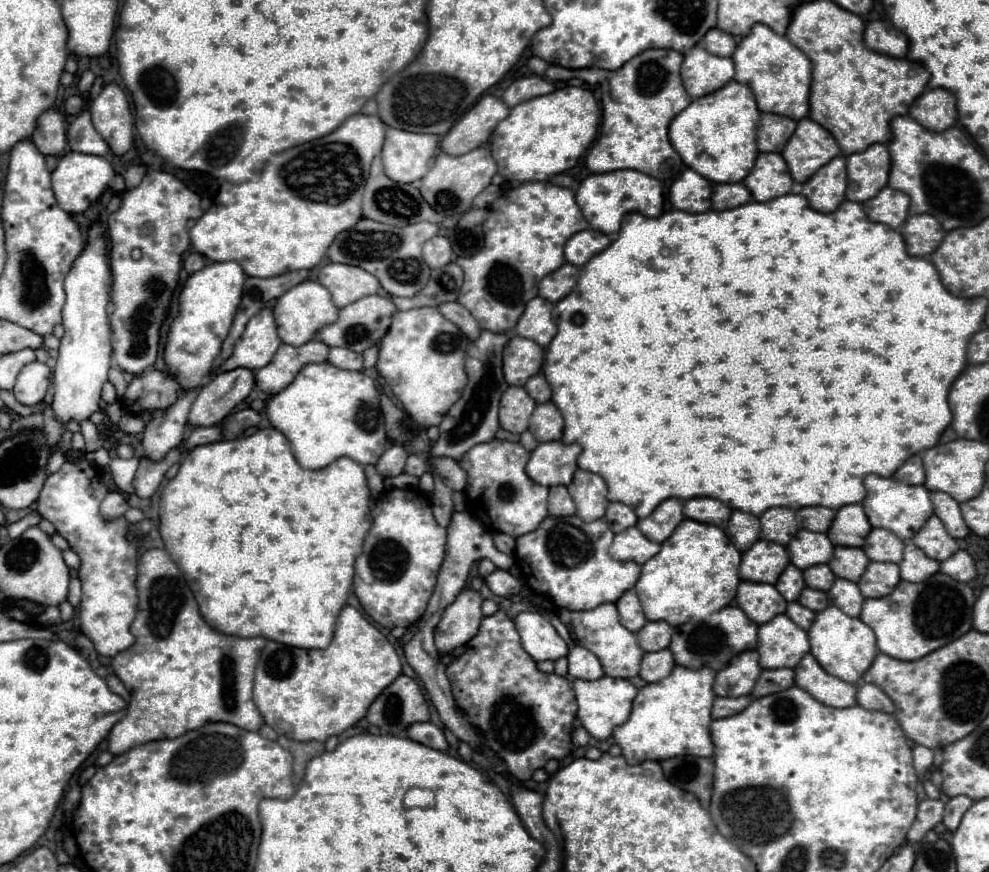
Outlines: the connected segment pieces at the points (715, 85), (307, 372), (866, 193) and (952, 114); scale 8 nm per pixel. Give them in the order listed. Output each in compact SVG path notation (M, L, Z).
M696 45L684 55L682 81L692 99L698 99L714 89L720 89L734 79L734 63L730 57L718 57L708 53L702 45Z
M308 363L298 377L268 405L272 427L292 443L294 457L304 469L322 469L340 457L362 465L376 465L388 447L376 383L362 371L338 369L332 363Z
M872 145L864 153L846 157L848 189L846 199L864 203L876 197L886 185L890 175L890 153L886 145Z
M928 89L910 105L910 117L928 131L944 131L956 123L956 97L946 89Z

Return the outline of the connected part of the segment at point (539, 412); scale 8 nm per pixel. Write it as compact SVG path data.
M542 403L536 405L528 431L536 437L536 441L560 441L564 429L564 419L554 403Z

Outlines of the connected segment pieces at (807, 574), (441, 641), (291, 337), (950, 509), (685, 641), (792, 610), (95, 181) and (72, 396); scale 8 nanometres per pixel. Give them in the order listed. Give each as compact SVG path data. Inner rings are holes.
M814 565L814 567L804 571L804 579L806 579L808 587L820 589L820 591L828 591L836 577L834 577L834 573L830 571L828 565Z
M464 589L456 601L444 611L442 621L434 631L436 649L440 653L452 653L456 647L466 645L480 629L482 621L482 597L478 591Z
M310 279L294 285L282 297L278 297L272 311L274 311L274 319L278 327L278 337L282 343L288 343L288 345L304 345L316 335L316 331L322 325L334 323L338 317L338 309L332 303L328 289L322 287L318 281L310 281Z
M932 491L930 499L932 499L932 505L934 505L934 513L940 517L946 531L954 539L962 539L970 533L970 529L966 527L962 515L960 515L958 501L954 501L948 493L942 493L942 491Z
M726 607L708 619L700 623L686 623L676 627L670 643L670 651L674 655L674 661L678 665L690 667L690 669L700 669L700 667L710 667L714 671L724 669L730 659L746 649L756 649L758 645L758 625L754 625L738 607Z
M788 603L786 615L788 615L796 625L800 625L800 627L806 631L806 629L810 629L812 619L814 619L816 613L810 611L810 609L806 609L806 607L802 607L800 603Z
M66 153L60 157L58 167L52 173L52 189L56 195L58 205L68 213L84 213L106 189L112 189L114 193L124 191L124 179L114 171L110 161L106 157L98 155L86 155L86 153Z
M96 221L88 231L88 245L74 261L72 271L68 273L66 287L66 305L62 309L64 337L60 341L60 355L54 367L54 401L52 411L60 423L68 421L86 421L92 413L100 411L100 393L102 385L108 379L112 345L110 345L110 321L108 321L108 285L110 285L110 267L106 259L106 241L102 239L102 225Z

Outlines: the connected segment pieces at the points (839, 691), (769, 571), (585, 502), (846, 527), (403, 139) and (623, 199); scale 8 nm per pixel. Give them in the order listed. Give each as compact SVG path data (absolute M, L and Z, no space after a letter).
M808 653L798 667L796 673L796 685L804 691L808 691L816 701L830 705L830 707L852 707L856 705L856 693L854 685L846 683L834 675L828 675Z
M760 539L742 555L740 579L774 585L780 573L786 569L786 565L788 565L788 555L784 547Z
M578 469L570 485L572 485L570 495L576 503L578 517L582 517L584 521L596 521L604 517L608 507L608 499L606 499L608 487L600 475Z
M844 505L836 511L836 519L830 525L828 537L834 545L862 547L872 525L862 505Z
M386 129L386 141L382 147L384 173L392 181L412 183L422 179L430 161L438 153L440 137L426 137L424 133L406 133L402 129Z
M622 169L622 171L610 171L610 173L594 173L586 177L580 183L576 201L592 229L600 233L616 233L620 229L622 217L630 211L638 211L646 217L658 217L662 213L664 197L662 197L662 185L658 179L634 169Z

